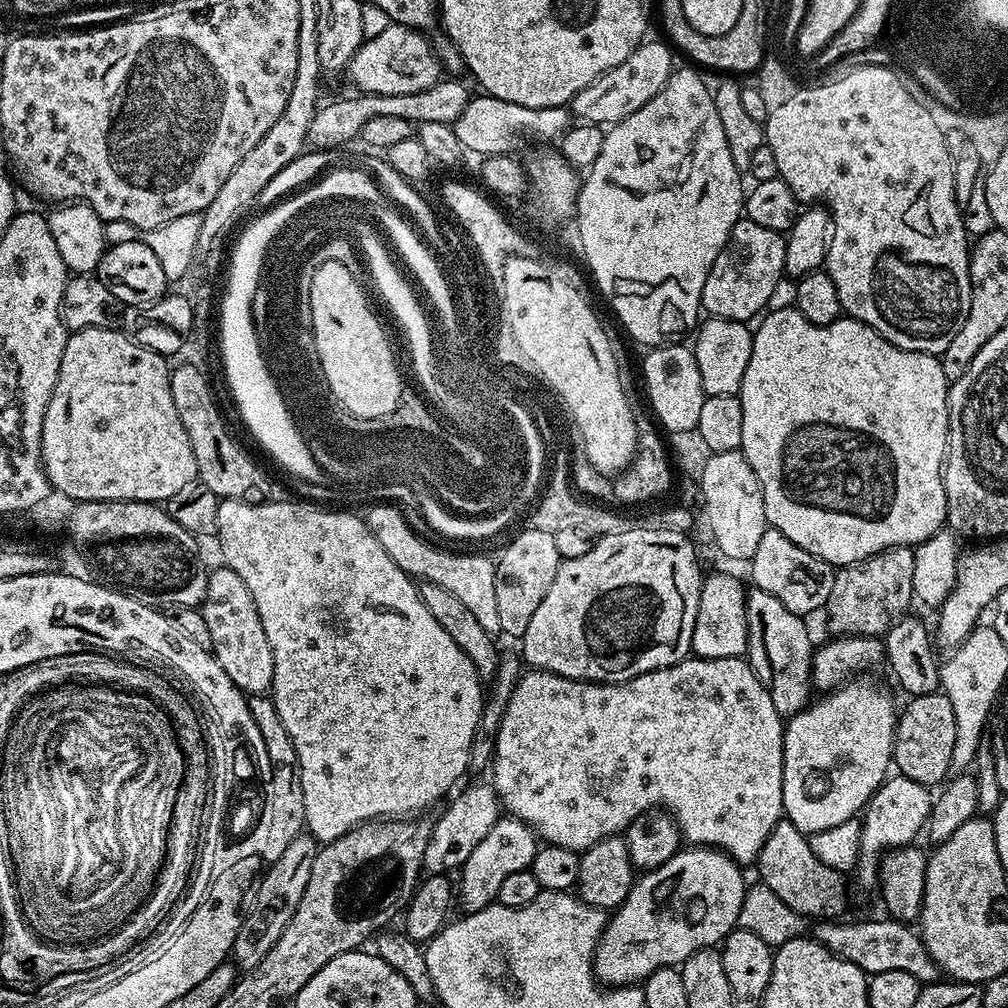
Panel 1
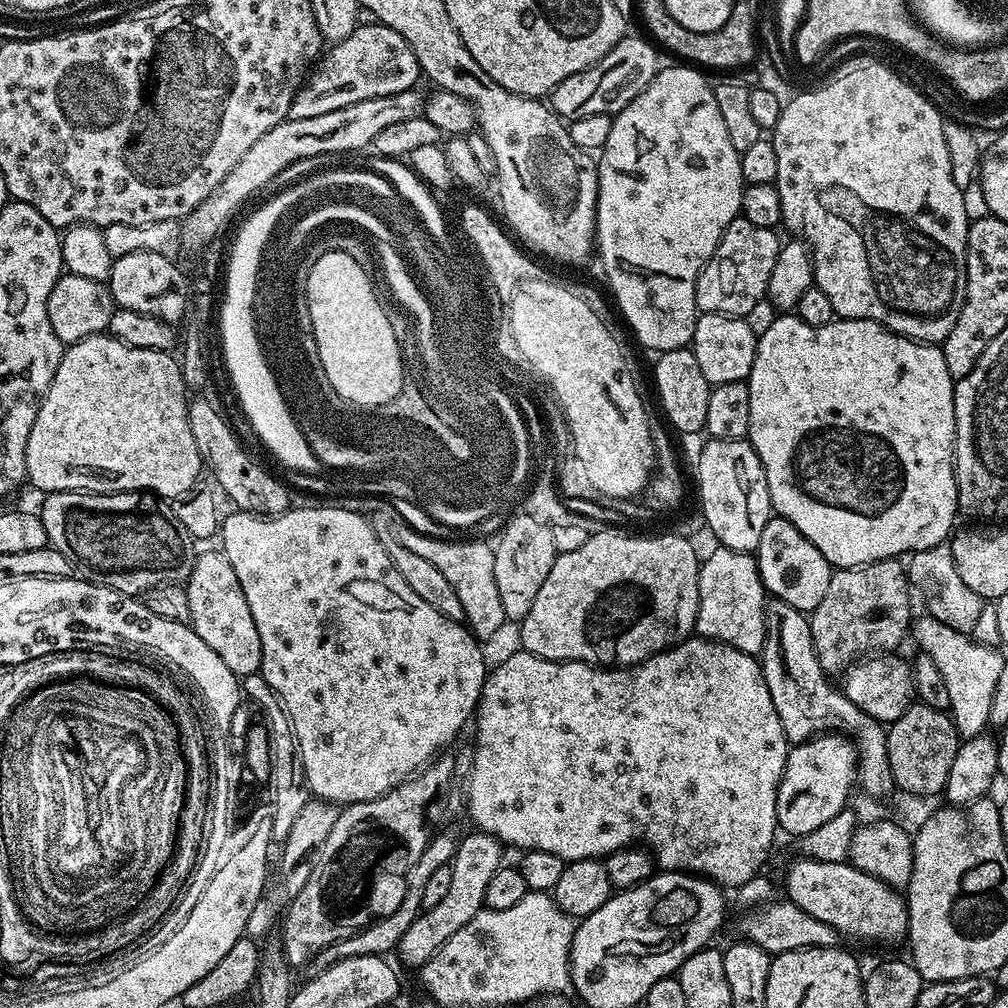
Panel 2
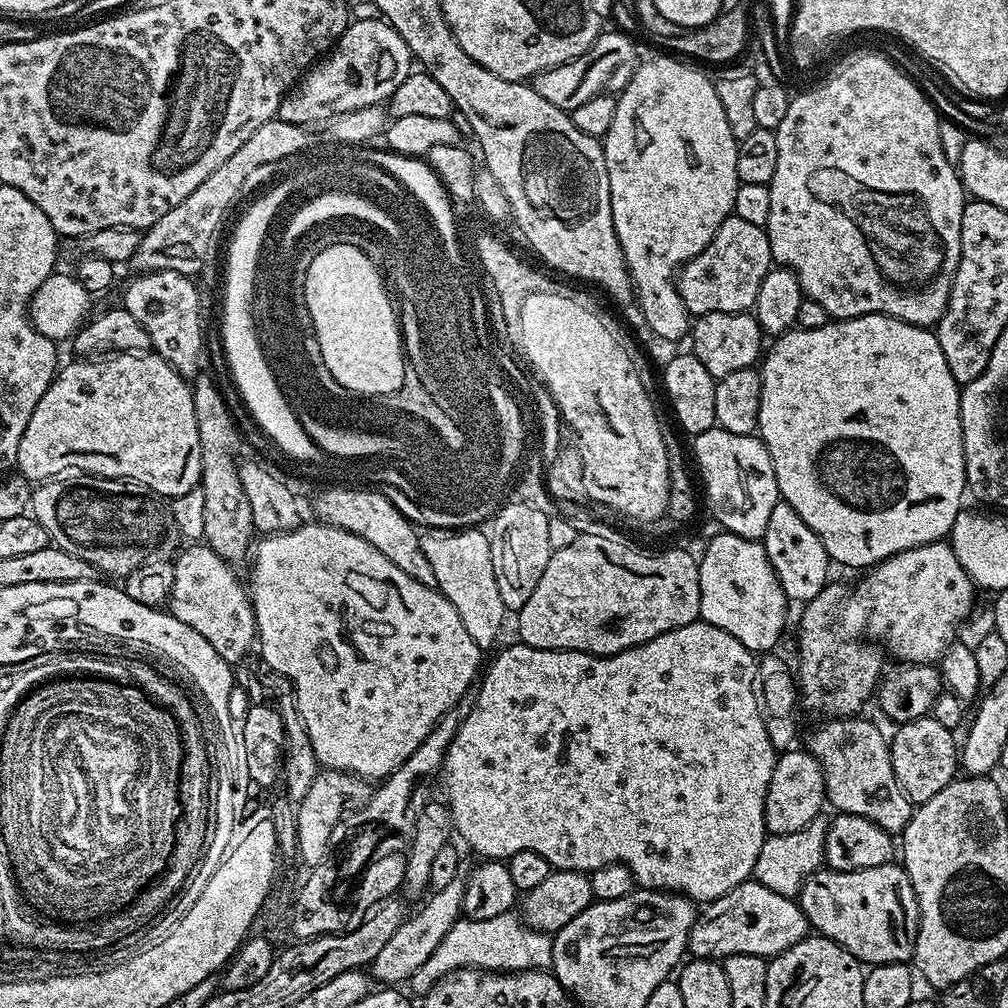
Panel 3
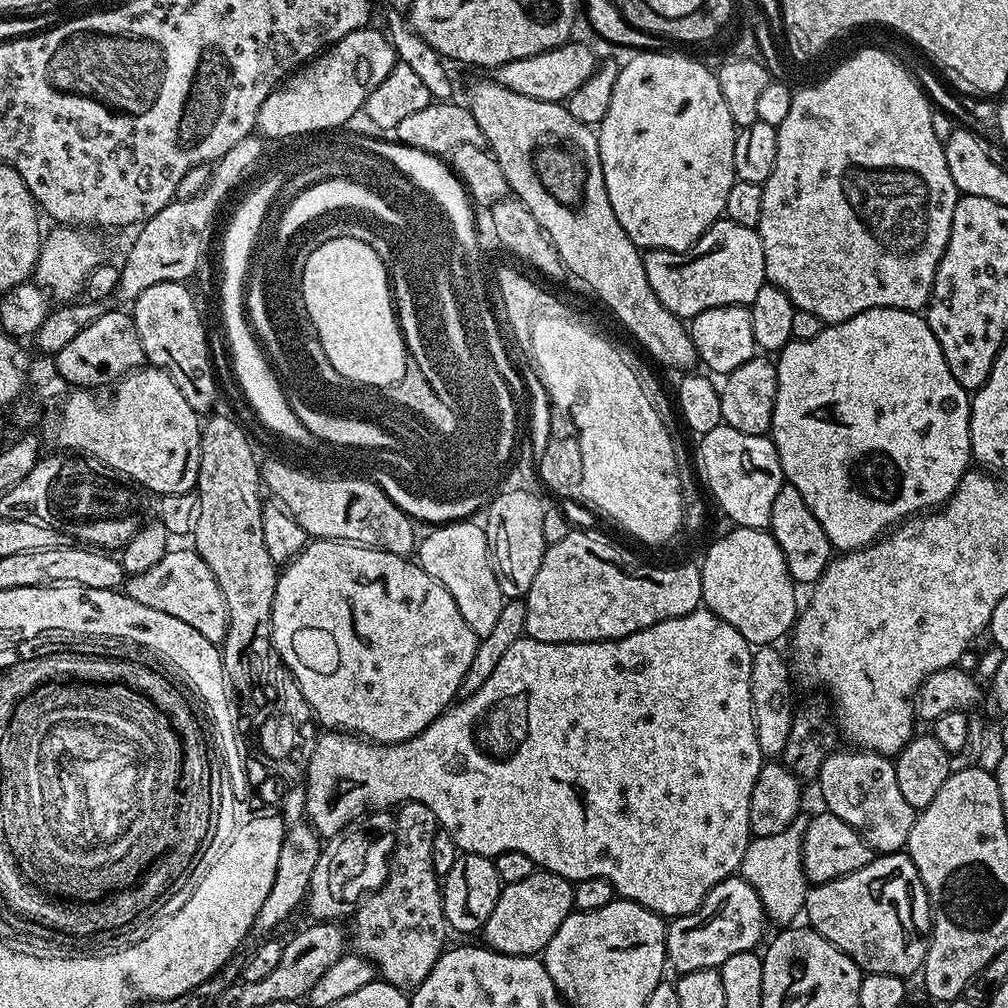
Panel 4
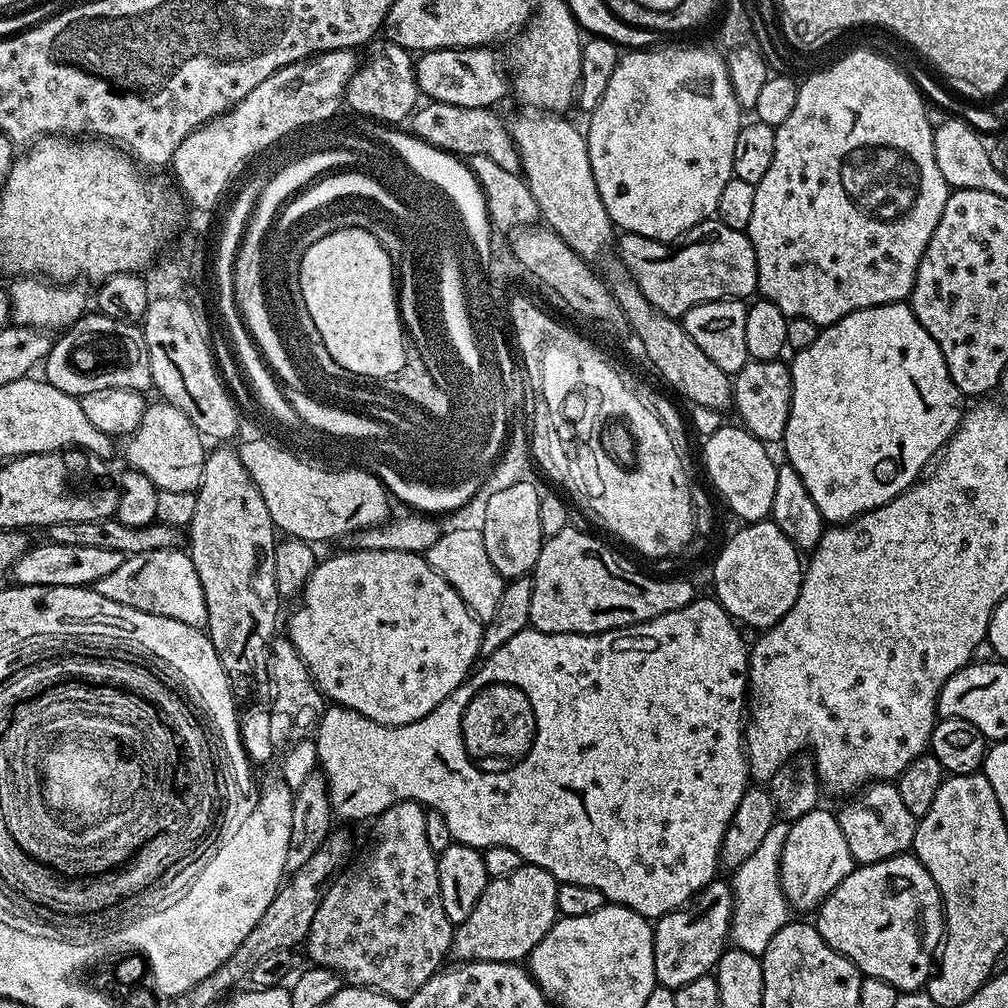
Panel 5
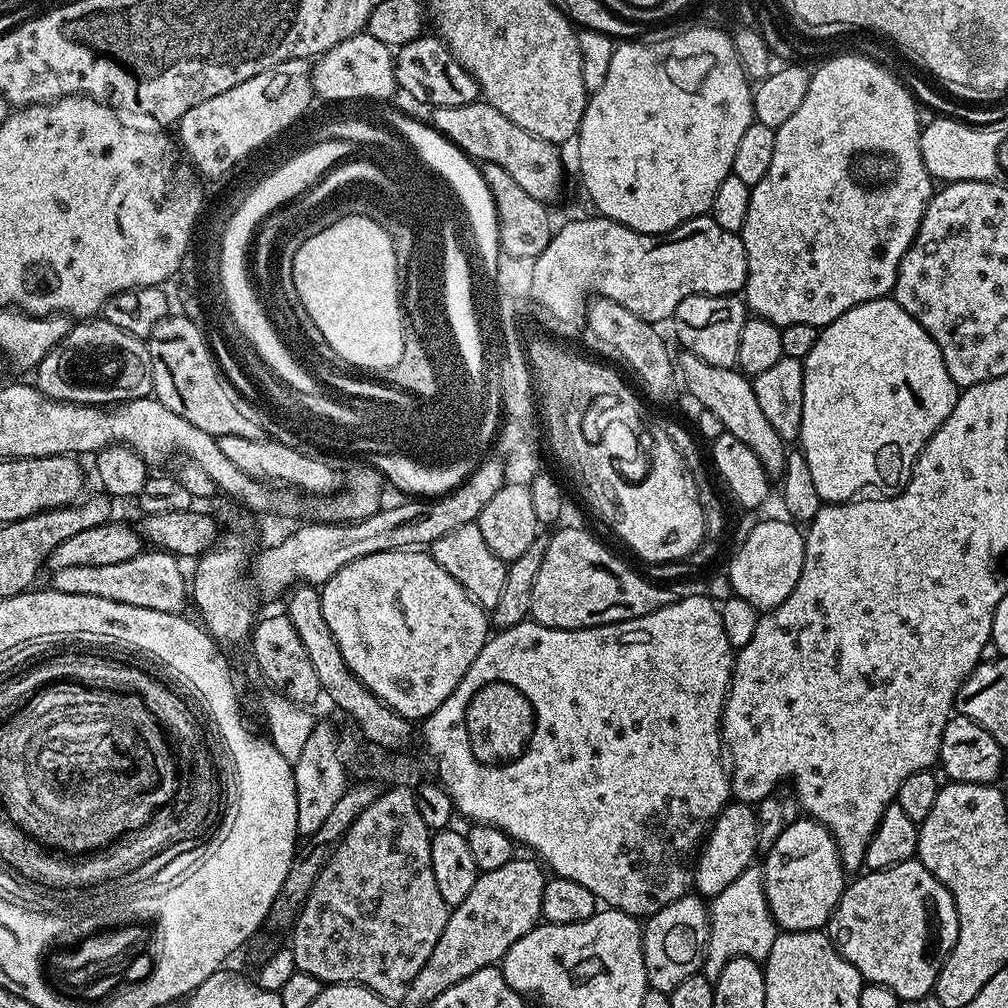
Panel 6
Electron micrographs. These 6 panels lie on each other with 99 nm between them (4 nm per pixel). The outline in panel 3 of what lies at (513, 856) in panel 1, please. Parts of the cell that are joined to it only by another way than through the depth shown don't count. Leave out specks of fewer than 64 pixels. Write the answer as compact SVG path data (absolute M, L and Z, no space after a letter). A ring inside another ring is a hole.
M463 875L456 876L454 882L449 882L443 890L432 892L428 904L422 905L413 916L411 913L404 924L398 926L394 938L382 946L382 951L371 962L370 976L373 981L381 980L379 983L384 986L400 986L403 980L404 983L411 981L414 970L418 970L418 966L422 966L422 962L426 962L426 958L438 950L438 942L446 938L446 930L461 919L464 882Z

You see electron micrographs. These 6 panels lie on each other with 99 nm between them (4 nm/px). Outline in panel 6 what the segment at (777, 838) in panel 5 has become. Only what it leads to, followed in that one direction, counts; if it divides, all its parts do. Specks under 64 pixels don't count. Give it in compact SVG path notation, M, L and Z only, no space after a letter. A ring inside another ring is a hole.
M756 866L747 868L708 904L708 945L704 947L702 975L715 982L722 974L722 966L734 958L767 960L777 935L776 919L770 914L764 893L764 873Z

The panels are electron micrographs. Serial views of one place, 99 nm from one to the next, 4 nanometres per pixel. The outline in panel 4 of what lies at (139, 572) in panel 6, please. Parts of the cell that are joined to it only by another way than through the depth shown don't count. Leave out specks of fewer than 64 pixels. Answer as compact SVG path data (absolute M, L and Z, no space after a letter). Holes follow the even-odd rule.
M184 548L169 550L164 557L150 570L137 576L128 576L122 584L125 596L134 598L134 602L142 602L142 606L150 606L150 610L162 610L162 614L171 614L174 618L186 622L186 626L194 626L202 638L212 644L219 645L228 629L228 611L226 598L222 598L222 590L206 562L194 551Z

